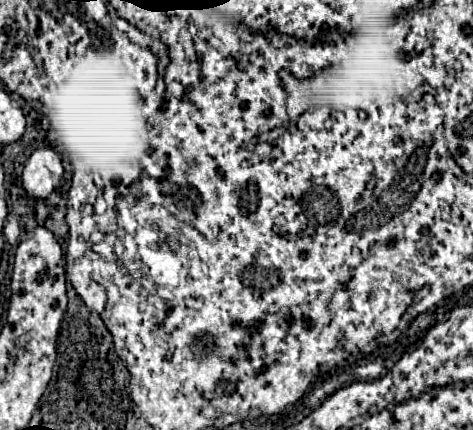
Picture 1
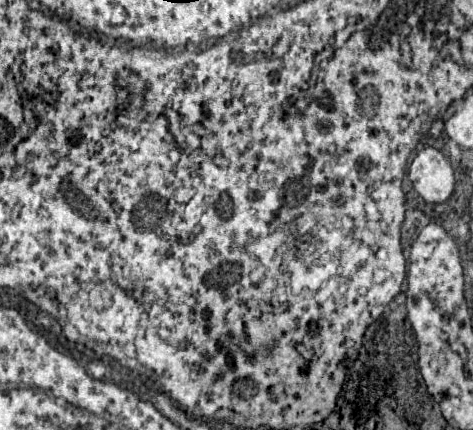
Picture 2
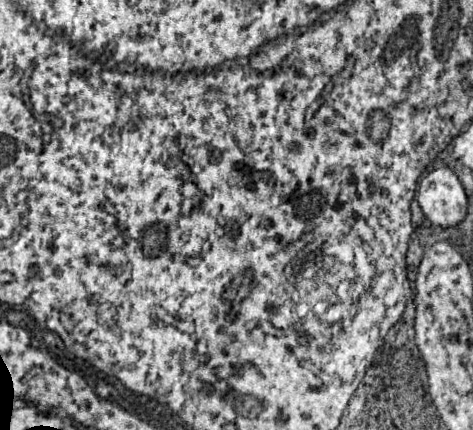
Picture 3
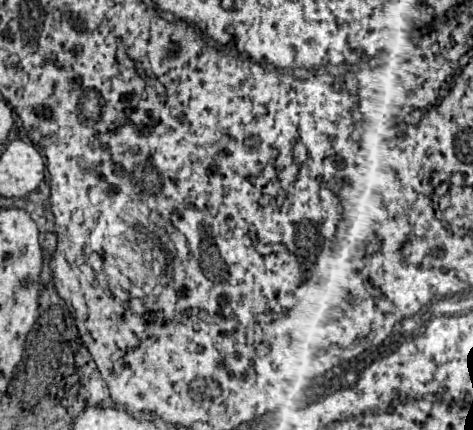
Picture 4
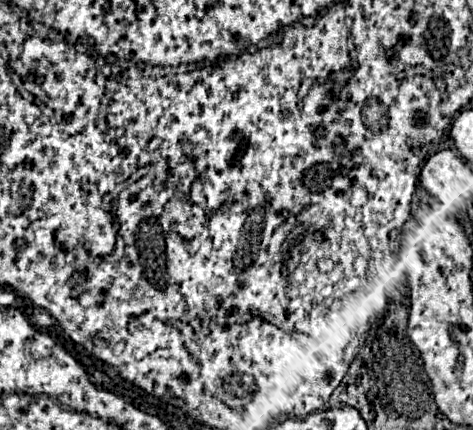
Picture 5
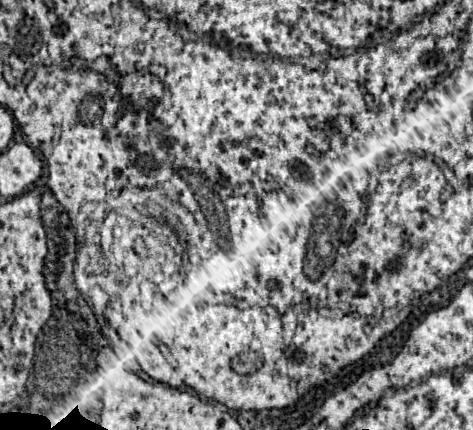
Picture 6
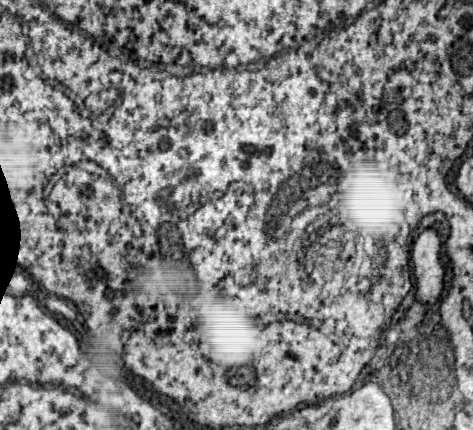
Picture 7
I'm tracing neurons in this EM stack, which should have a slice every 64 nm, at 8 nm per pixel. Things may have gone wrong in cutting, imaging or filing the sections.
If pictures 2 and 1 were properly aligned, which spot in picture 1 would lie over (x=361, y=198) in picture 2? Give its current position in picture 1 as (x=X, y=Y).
(x=111, y=198)

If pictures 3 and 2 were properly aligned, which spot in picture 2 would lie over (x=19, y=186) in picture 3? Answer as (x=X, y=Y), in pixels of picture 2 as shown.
(x=11, y=170)

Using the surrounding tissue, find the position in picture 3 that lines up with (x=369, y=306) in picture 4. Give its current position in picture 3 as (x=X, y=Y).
(x=88, y=321)

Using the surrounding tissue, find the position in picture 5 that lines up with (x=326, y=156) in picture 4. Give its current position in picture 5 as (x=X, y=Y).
(x=135, y=146)

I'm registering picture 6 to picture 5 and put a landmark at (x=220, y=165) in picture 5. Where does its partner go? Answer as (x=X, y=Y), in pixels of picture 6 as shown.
(x=247, y=150)

